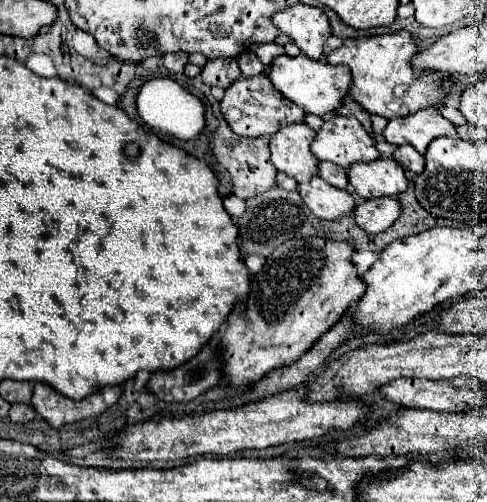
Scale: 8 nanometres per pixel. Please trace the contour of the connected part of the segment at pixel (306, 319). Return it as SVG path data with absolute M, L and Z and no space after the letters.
M324 237L294 239L274 249L264 267L250 281L248 303L234 307L228 317L228 329L220 339L226 359L224 373L234 387L254 383L262 379L270 369L296 361L314 345L314 341L324 331L328 331L342 317L344 311L348 311L362 297L366 283L360 279L356 265L352 263L354 253L356 249L348 241L330 241Z

